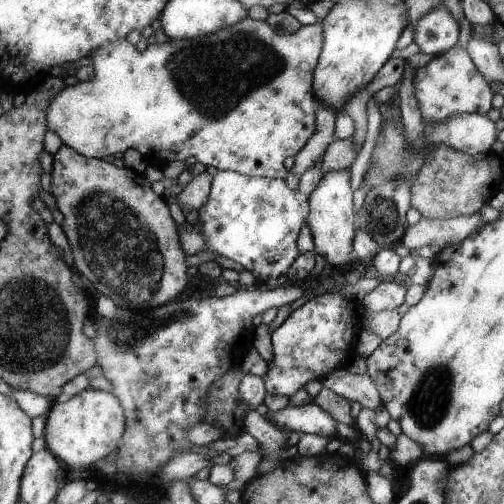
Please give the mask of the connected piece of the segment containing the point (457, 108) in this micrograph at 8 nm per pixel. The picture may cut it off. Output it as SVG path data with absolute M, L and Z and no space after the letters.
M458 44L449 48L444 54L433 56L424 67L417 68L413 83L421 114L427 122L444 122L454 113L486 115L492 108L491 104L495 98L488 80L479 71L471 54Z

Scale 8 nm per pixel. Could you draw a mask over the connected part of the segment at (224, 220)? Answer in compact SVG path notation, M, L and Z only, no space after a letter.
M214 170L206 202L199 208L199 223L179 227L179 240L189 255L213 250L242 264L257 278L266 282L283 278L300 254L298 232L306 224L300 212L302 202L284 179L251 177L236 171Z

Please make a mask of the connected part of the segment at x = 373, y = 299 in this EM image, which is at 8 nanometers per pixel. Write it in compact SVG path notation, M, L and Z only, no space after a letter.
M400 278L392 282L381 282L364 296L361 304L371 311L396 309L405 302L406 293L407 287Z

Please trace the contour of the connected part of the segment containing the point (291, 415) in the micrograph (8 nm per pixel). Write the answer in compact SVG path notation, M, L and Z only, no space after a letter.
M314 402L303 405L288 404L279 411L268 410L266 418L282 429L300 431L305 436L310 433L332 439L337 434L338 422Z

